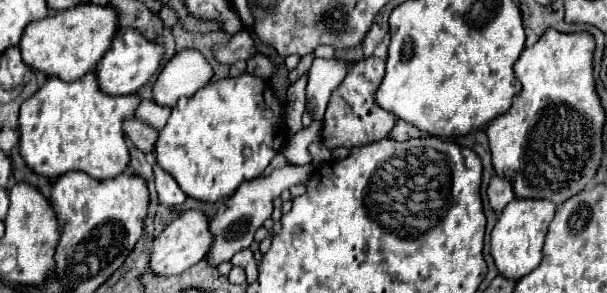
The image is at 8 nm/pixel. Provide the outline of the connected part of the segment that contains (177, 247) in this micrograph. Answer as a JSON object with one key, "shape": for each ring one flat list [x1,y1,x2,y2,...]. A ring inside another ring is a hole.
{"shape":[[187,210,183,212,179,218,175,218,153,242,153,252,151,252,151,268,153,272,157,274,163,274,163,276,173,276,173,274,181,274,185,272,187,268,191,268,193,264,201,262,211,244,213,244,215,236,211,234,209,230,209,218,199,212,199,210]]}

